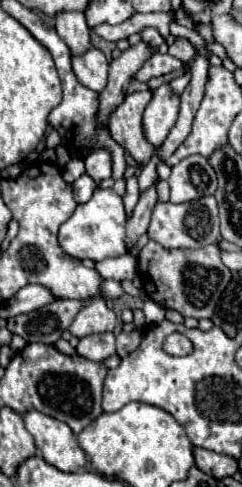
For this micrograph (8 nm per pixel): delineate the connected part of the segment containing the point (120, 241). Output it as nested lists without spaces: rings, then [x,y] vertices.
[[[96,187],[92,199],[88,203],[76,205],[70,219],[62,223],[58,231],[58,245],[62,247],[64,253],[68,253],[74,259],[102,261],[126,253],[124,237],[126,237],[126,213],[124,213],[122,197],[116,195],[114,189]]]

